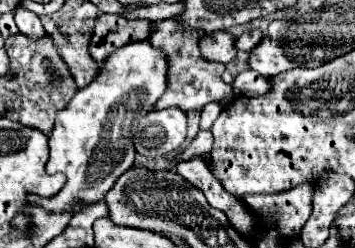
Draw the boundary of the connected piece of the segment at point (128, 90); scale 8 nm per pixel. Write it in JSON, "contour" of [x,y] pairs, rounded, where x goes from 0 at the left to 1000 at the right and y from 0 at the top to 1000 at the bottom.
{"contour":[[[420,165],[363,173],[330,198],[296,246],[273,319],[223,359],[194,423],[161,456],[155,512],[138,544],[138,649],[127,690],[155,706],[161,690],[189,714],[183,754],[161,794],[82,794],[87,827],[115,827],[138,859],[194,859],[206,810],[228,794],[228,835],[279,810],[279,778],[301,778],[318,738],[375,665],[380,601],[375,552],[386,496],[375,472],[431,440],[437,407],[470,359],[470,254],[454,206],[431,198]]]}

